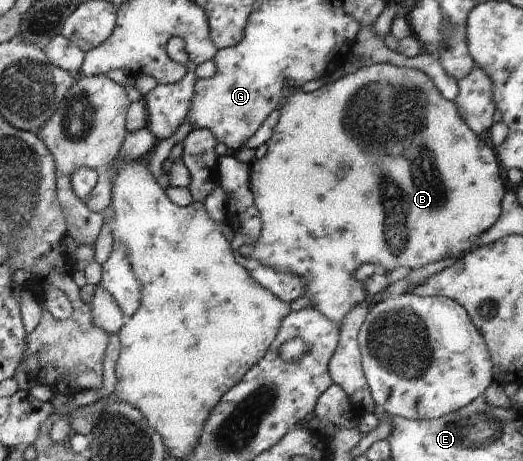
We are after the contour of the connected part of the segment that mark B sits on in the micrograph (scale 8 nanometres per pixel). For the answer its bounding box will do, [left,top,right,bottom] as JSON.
[239,64,506,327]

